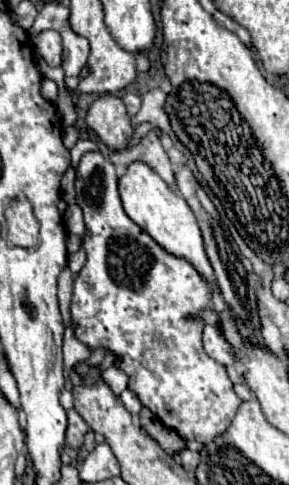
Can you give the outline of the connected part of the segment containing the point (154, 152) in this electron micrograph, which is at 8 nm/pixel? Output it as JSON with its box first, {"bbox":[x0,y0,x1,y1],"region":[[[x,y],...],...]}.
{"bbox":[124,132,174,186],"region":[[[148,132],[146,136],[140,138],[140,142],[130,148],[126,154],[124,154],[124,166],[128,166],[130,162],[144,162],[148,164],[164,182],[168,182],[168,186],[174,186],[174,170],[172,170],[172,164],[168,160],[168,154],[166,150],[162,148],[160,144],[160,138],[156,136],[156,132]]]}

